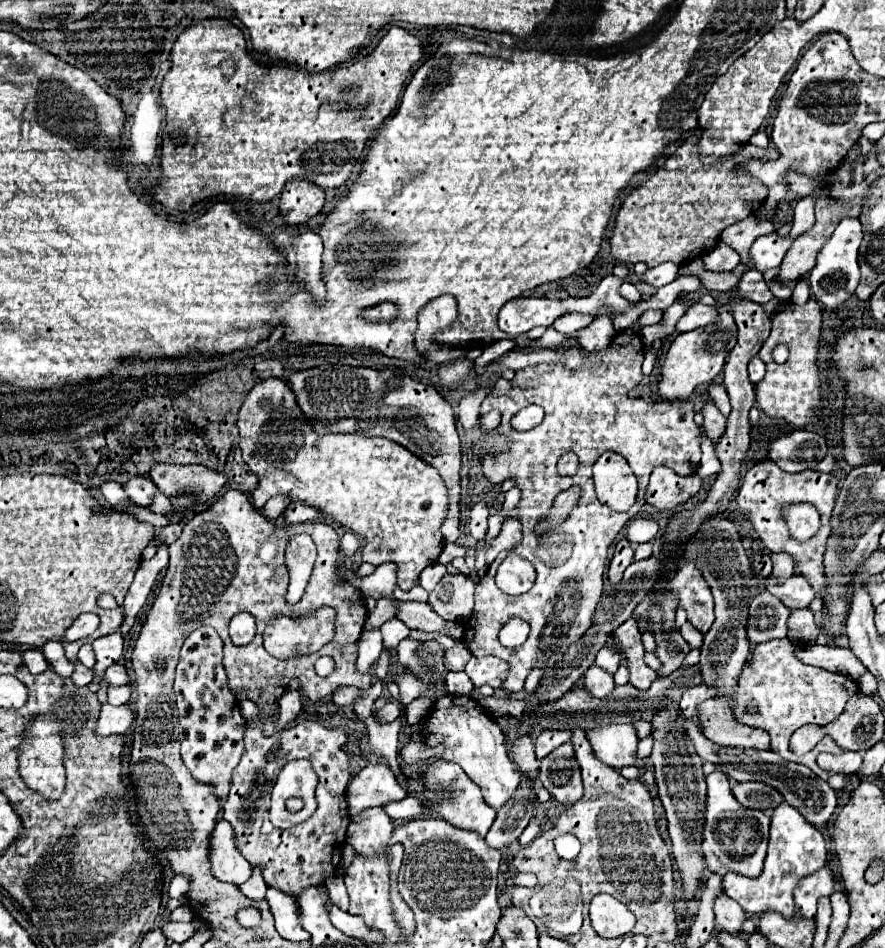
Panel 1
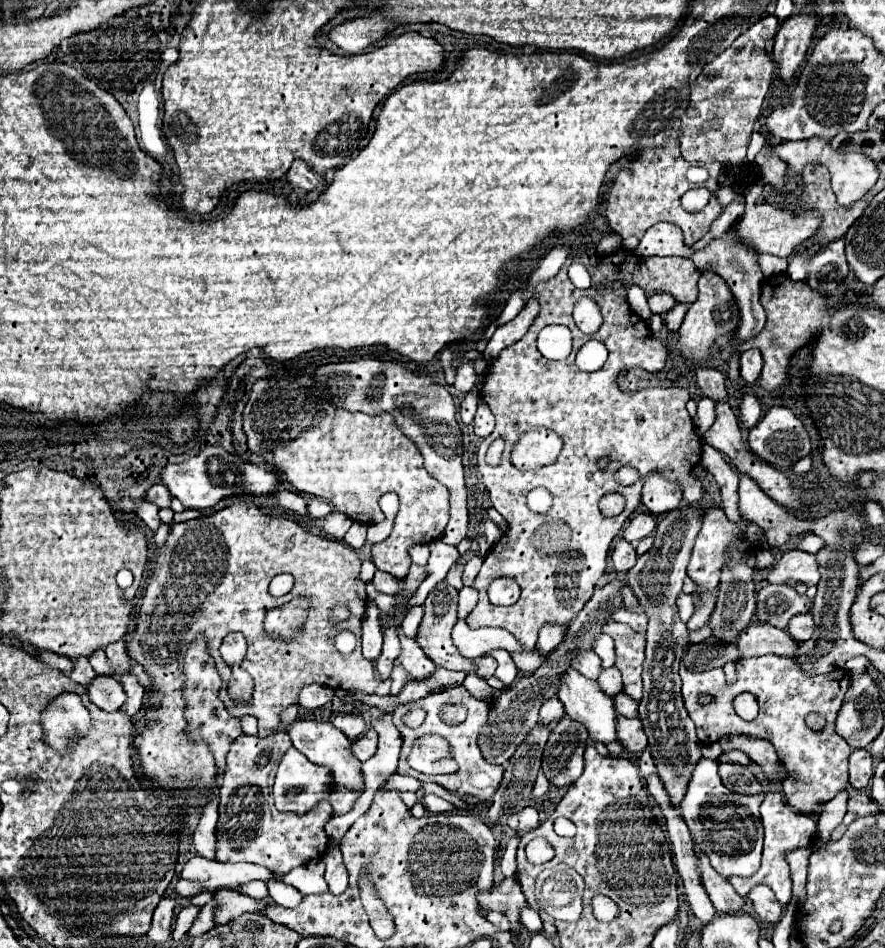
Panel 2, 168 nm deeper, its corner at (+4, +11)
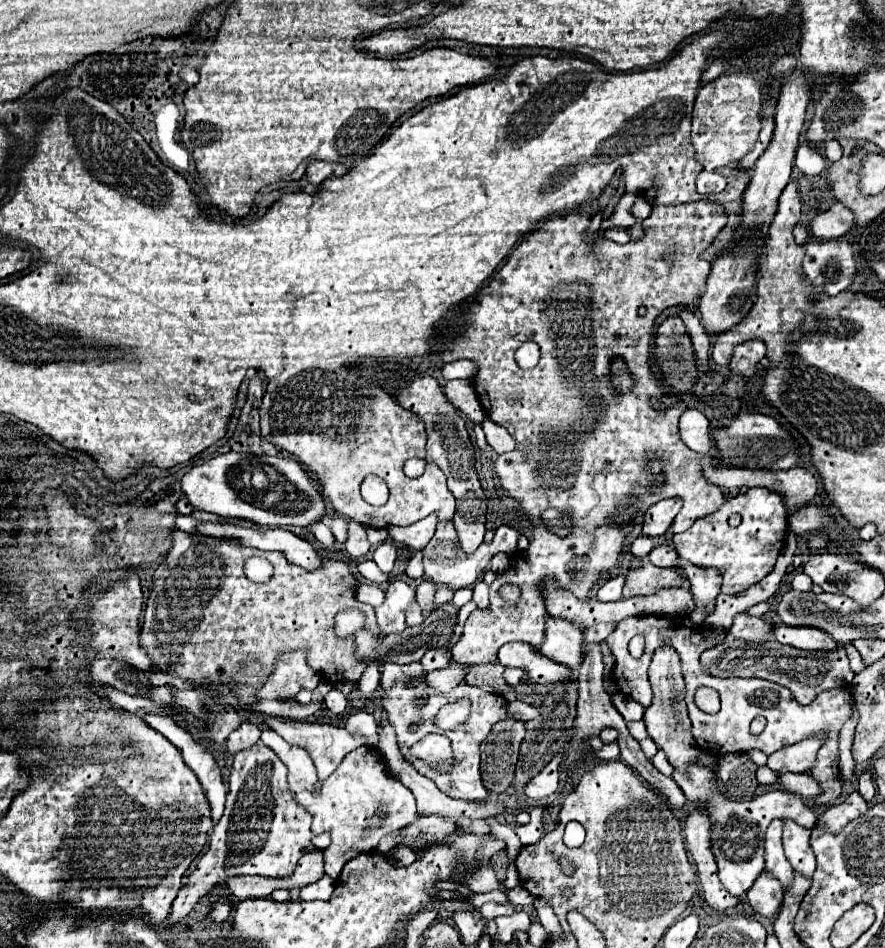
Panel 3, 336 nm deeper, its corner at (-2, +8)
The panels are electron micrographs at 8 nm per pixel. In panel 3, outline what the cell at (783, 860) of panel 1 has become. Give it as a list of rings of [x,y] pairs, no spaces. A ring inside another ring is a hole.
[[[773,820],[767,828],[765,836],[765,872],[773,878],[777,878],[783,884],[783,890],[789,890],[793,884],[793,868],[789,868],[789,862],[783,854],[781,846],[781,834],[783,834],[783,820]]]

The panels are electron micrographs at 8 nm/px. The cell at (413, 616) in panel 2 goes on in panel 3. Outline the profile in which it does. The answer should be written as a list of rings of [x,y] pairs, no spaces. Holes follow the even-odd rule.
[[[423,580],[423,582],[417,586],[417,602],[419,602],[419,606],[421,606],[423,616],[427,616],[427,614],[433,610],[435,590],[437,590],[437,586],[433,586],[433,582],[427,582],[427,580]]]

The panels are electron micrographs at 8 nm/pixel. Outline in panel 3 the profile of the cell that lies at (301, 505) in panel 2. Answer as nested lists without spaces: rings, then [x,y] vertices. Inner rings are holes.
[[[323,518],[317,520],[317,522],[313,522],[313,524],[309,526],[309,530],[311,530],[311,534],[315,536],[315,540],[321,542],[323,548],[329,548],[329,550],[331,550],[331,548],[335,546],[335,538],[333,538],[333,534],[331,534],[331,530],[329,530],[329,526],[325,524]]]

